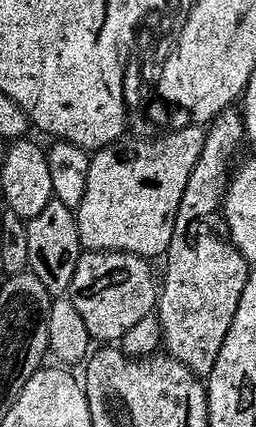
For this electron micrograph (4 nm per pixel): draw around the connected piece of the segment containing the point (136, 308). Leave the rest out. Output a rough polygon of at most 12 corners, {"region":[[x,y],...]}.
{"region":[[81,255],[66,296],[93,341],[153,315],[151,263]]}

